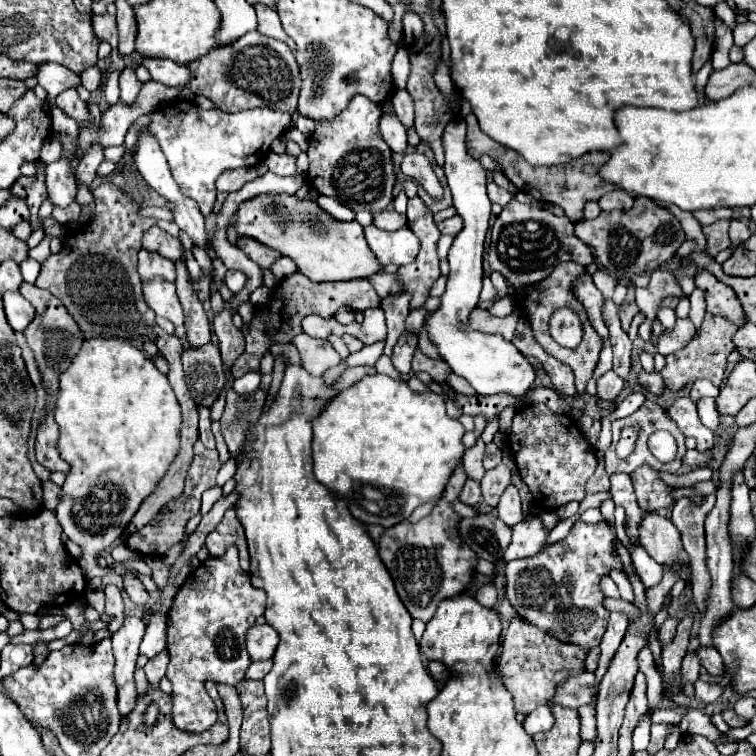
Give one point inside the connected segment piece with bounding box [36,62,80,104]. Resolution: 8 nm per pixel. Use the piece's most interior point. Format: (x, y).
(54, 78)

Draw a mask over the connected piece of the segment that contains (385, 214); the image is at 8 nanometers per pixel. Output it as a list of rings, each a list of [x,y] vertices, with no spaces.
[[[382,210],[382,212],[374,214],[374,224],[380,230],[394,232],[394,230],[406,226],[406,214],[398,214],[396,210]]]

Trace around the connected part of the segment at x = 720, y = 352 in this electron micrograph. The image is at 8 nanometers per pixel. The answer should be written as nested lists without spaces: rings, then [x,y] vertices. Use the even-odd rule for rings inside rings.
[[[706,314],[704,322],[702,322],[702,330],[698,336],[694,336],[682,350],[668,354],[666,356],[666,366],[661,371],[664,378],[664,384],[668,390],[680,390],[684,388],[688,382],[694,382],[698,378],[708,378],[714,386],[720,386],[724,382],[724,372],[726,372],[726,358],[728,354],[734,350],[732,344],[732,336],[738,328],[722,318],[722,316],[714,316],[714,314]]]

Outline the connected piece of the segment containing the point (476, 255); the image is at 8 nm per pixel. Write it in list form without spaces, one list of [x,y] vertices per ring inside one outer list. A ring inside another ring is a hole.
[[[454,119],[444,130],[444,150],[446,150],[446,180],[454,196],[454,208],[464,218],[462,232],[454,238],[454,244],[448,252],[450,274],[446,282],[446,292],[440,296],[440,306],[434,312],[426,314],[426,332],[432,344],[436,344],[440,358],[462,378],[470,382],[470,386],[478,394],[514,394],[520,396],[534,384],[534,368],[532,364],[518,352],[512,342],[506,342],[498,334],[484,334],[472,330],[468,326],[468,316],[472,308],[478,304],[478,296],[482,290],[482,252],[486,234],[490,228],[492,216],[491,201],[486,194],[488,174],[478,160],[474,160],[466,152],[466,122]]]

